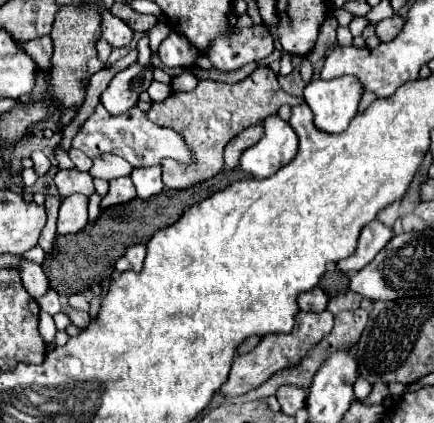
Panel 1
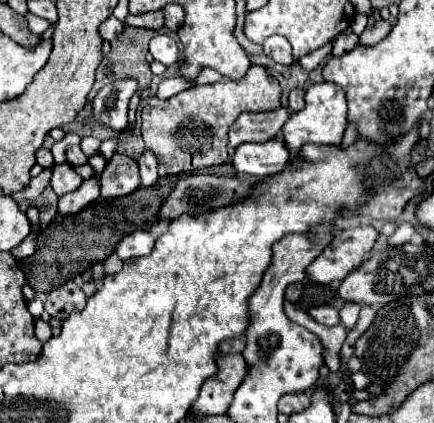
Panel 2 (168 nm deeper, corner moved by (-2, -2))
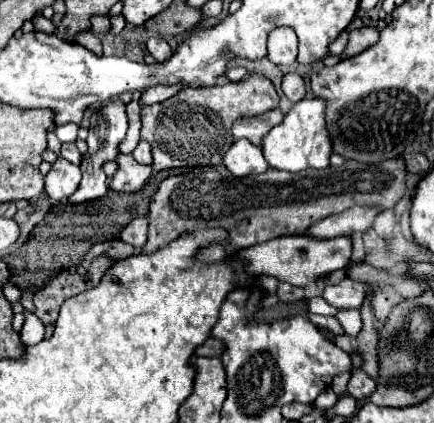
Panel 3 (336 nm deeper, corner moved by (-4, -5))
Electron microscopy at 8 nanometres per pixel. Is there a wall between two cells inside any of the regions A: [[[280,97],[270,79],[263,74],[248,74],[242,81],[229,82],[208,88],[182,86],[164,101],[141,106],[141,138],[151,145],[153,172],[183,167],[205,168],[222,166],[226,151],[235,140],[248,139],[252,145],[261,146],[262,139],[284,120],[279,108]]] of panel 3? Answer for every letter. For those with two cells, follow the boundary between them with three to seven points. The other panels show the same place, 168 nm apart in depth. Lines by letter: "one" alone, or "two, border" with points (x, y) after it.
A: two, border (278, 108), (271, 108), (260, 114), (238, 118), (232, 124), (230, 132), (234, 140)

